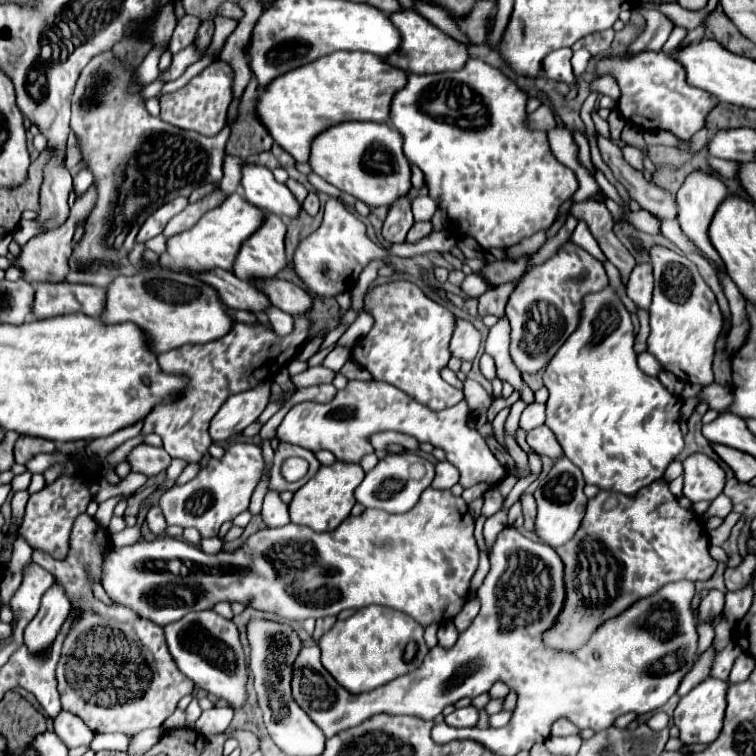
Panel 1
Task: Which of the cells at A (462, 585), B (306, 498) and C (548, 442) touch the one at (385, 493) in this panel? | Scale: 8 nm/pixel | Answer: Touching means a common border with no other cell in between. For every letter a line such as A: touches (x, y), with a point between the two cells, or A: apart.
A: touches (400, 513)
B: touches (356, 488)
C: apart

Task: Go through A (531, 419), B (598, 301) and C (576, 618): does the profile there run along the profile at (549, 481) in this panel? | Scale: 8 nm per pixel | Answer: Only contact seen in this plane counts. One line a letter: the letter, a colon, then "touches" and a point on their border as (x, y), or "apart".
A: apart
B: touches (576, 467)
C: touches (577, 529)

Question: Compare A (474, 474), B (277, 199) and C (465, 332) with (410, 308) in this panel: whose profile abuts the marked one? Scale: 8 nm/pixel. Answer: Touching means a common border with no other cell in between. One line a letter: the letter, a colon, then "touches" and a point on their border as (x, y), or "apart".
A: touches (414, 398)
B: apart
C: touches (451, 337)

